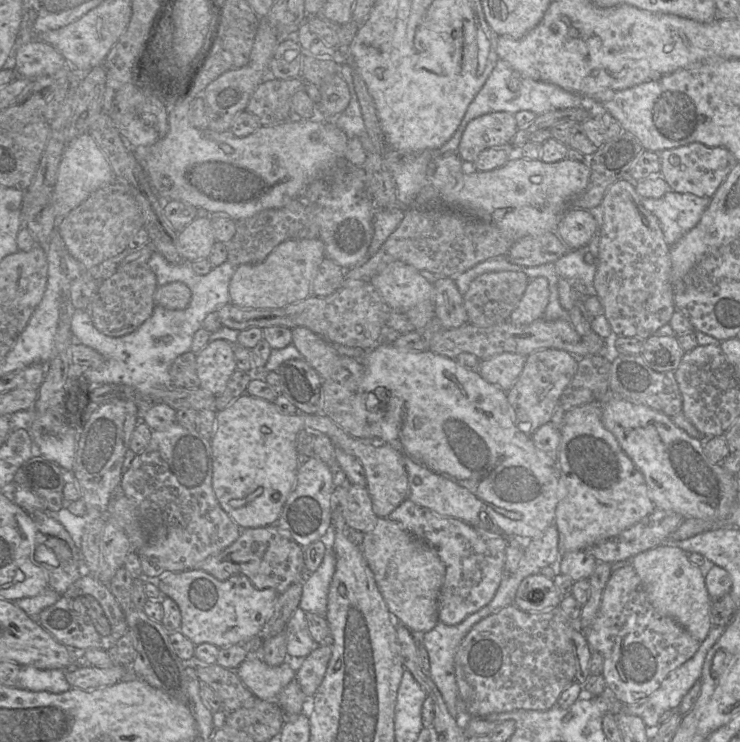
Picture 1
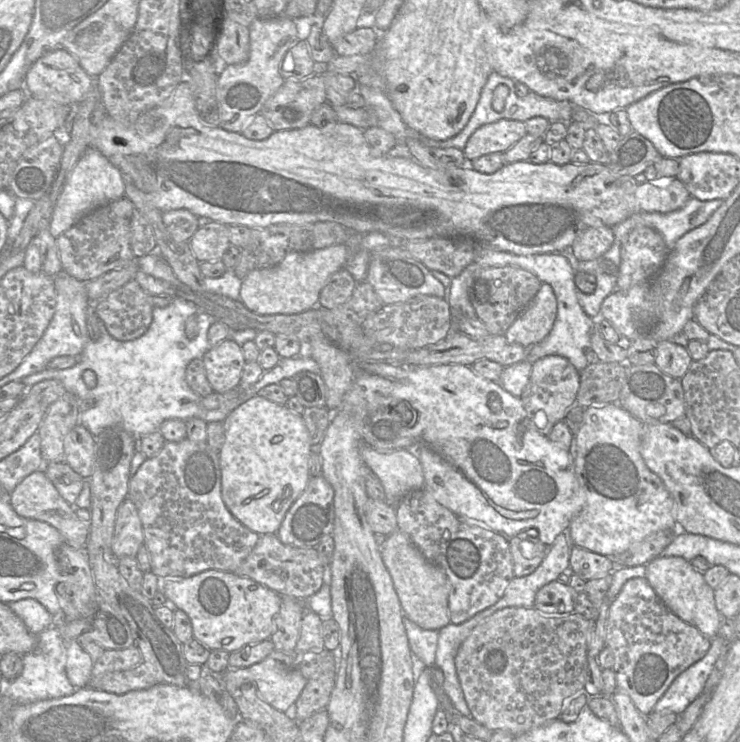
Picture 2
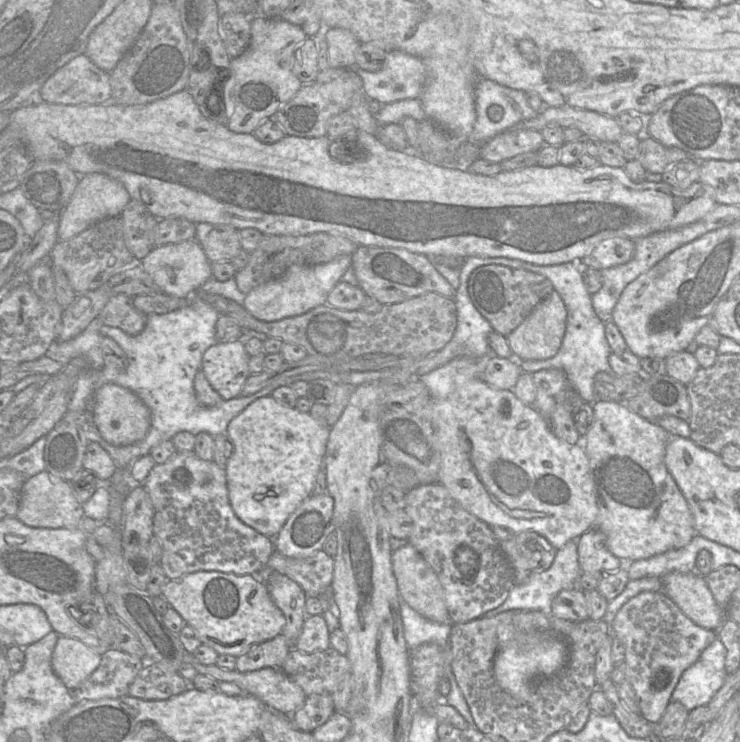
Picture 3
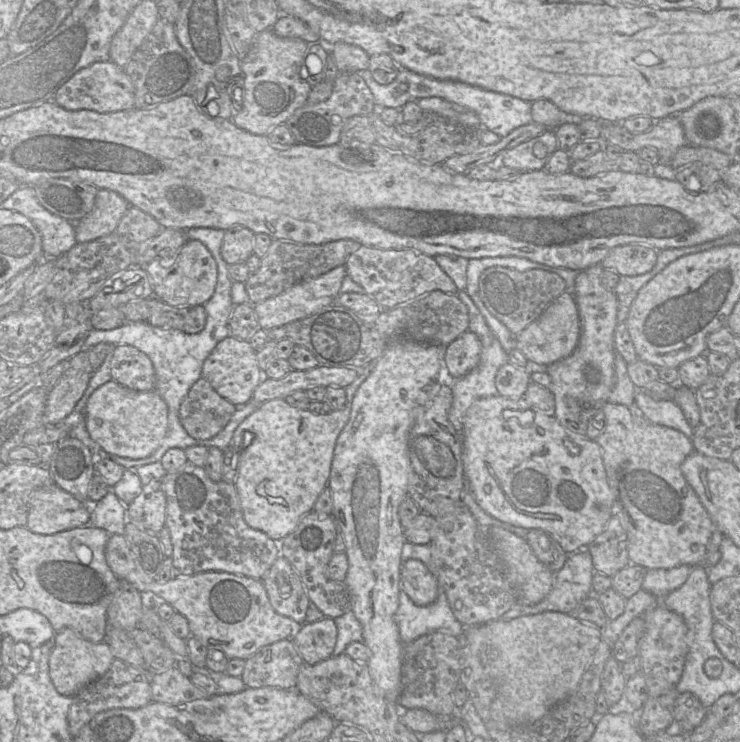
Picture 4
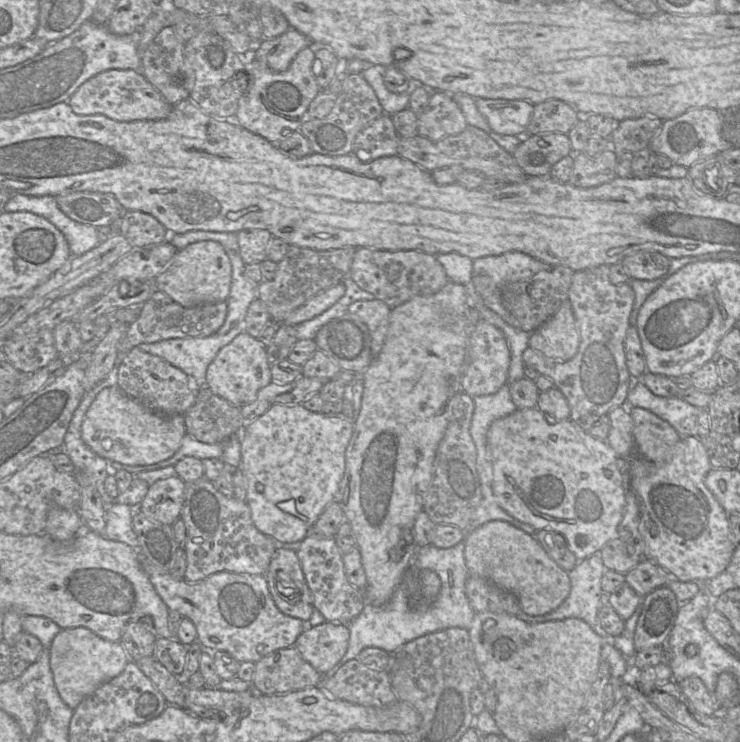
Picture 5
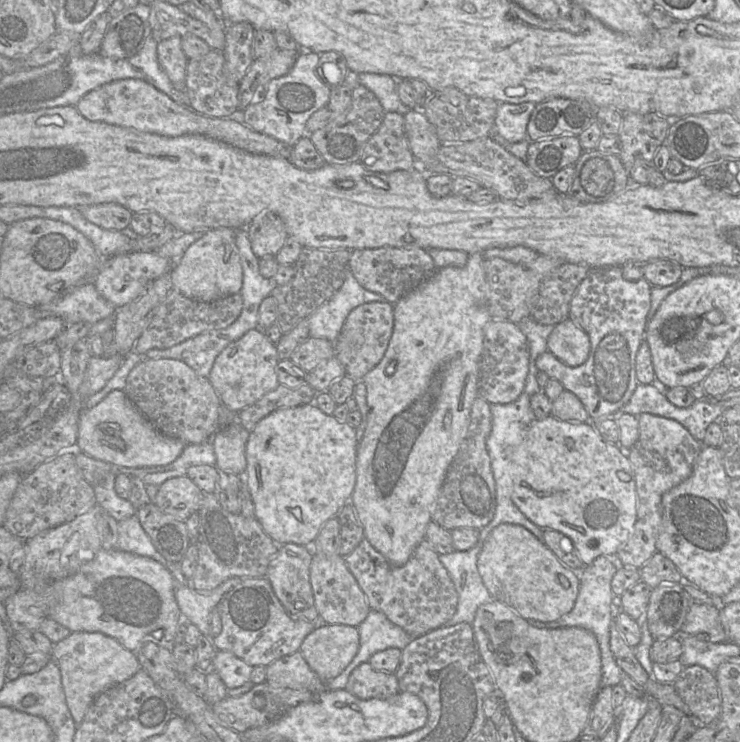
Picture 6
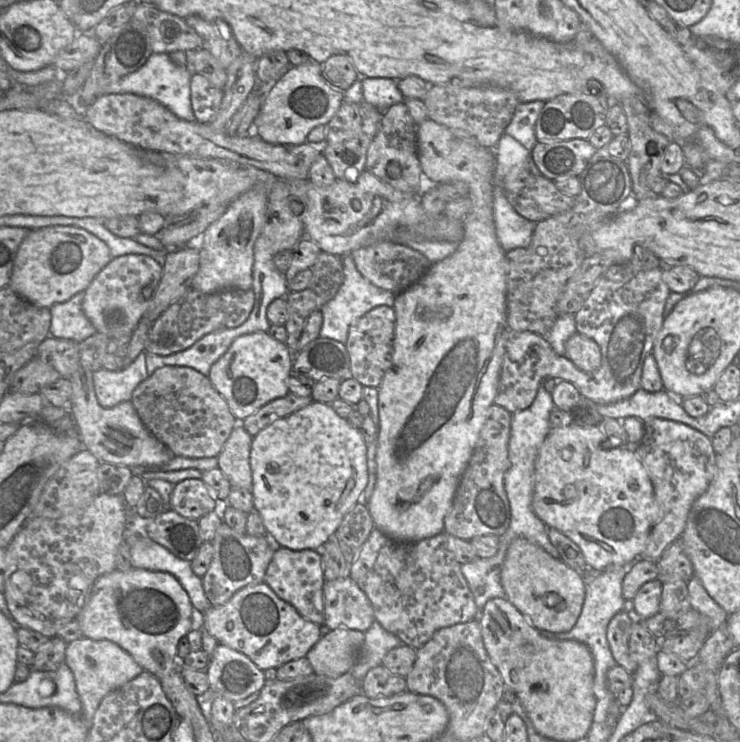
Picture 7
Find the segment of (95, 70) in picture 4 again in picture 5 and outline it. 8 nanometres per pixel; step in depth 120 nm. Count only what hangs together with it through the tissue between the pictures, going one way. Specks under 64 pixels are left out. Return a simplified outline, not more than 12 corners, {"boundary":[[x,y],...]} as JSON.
{"boundary":[[110,69],[67,103],[120,122],[165,119],[172,105],[142,73]]}

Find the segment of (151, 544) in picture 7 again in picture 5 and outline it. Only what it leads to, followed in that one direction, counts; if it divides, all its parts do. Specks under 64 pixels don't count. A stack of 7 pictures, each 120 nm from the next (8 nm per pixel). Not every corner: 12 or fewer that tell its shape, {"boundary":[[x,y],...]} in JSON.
{"boundary":[[106,505],[104,537],[139,548],[134,509]]}

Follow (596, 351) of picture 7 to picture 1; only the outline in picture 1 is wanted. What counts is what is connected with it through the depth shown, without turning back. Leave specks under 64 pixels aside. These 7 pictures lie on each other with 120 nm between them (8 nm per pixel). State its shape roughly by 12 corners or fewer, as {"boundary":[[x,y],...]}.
{"boundary":[[530,279],[512,323],[543,318],[549,302],[548,280]]}

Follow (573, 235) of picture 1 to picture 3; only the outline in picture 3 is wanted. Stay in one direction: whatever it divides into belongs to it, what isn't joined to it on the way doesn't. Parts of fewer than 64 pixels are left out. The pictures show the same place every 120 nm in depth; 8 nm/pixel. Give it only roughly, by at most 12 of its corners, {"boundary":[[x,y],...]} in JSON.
{"boundary":[[613,237],[580,259],[601,270],[627,263],[634,240]]}

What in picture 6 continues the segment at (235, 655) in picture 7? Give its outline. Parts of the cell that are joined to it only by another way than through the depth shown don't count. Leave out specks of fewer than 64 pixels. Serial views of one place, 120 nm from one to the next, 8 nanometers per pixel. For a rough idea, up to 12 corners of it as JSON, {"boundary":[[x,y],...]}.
{"boundary":[[216,651],[213,670],[227,689],[250,681],[253,667]]}

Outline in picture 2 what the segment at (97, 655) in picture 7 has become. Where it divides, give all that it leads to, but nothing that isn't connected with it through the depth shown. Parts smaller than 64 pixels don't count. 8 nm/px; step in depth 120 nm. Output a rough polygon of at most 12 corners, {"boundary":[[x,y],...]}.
{"boundary":[[66,642],[66,675],[76,689],[89,685],[91,656]]}

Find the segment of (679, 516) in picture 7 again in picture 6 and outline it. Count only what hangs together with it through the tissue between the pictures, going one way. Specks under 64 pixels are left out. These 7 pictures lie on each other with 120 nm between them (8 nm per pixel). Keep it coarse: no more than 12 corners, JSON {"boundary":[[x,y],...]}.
{"boundary":[[642,413],[626,453],[637,518],[614,556],[640,568],[657,551],[662,496],[691,475],[703,444]]}

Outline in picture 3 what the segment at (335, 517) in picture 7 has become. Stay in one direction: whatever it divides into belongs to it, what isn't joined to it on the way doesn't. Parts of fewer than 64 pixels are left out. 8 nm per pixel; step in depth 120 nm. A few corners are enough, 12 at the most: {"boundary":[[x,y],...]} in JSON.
{"boundary":[[356,387],[326,425],[271,395],[231,420],[225,468],[244,524],[276,537],[311,495]]}

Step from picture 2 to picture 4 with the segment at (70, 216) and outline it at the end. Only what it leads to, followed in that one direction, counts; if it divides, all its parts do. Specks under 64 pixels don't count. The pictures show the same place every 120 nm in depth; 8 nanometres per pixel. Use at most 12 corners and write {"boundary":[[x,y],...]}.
{"boundary":[[99,189],[93,210],[73,223],[76,241],[115,232],[129,207]]}

